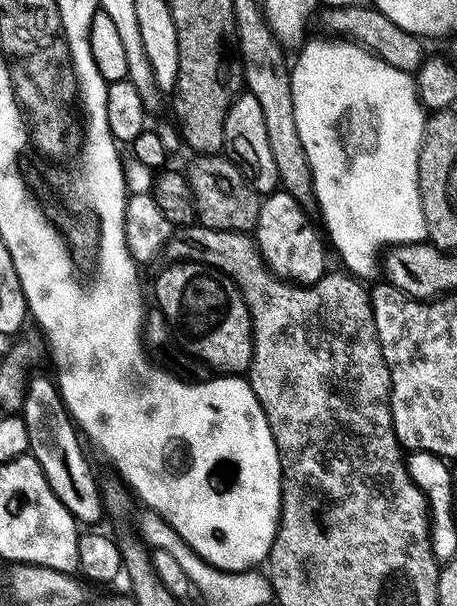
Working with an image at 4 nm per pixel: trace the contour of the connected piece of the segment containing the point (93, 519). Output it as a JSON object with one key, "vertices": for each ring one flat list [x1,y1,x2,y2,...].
{"vertices":[[51,376,35,377,28,382,28,394,22,412,26,430,29,431,30,456,42,467,54,495,58,495,70,515,74,515,81,526,99,526,96,524,106,517,102,485,96,482,96,473,84,454,85,442,77,430,76,422,68,413,68,408,60,399,55,380]]}

